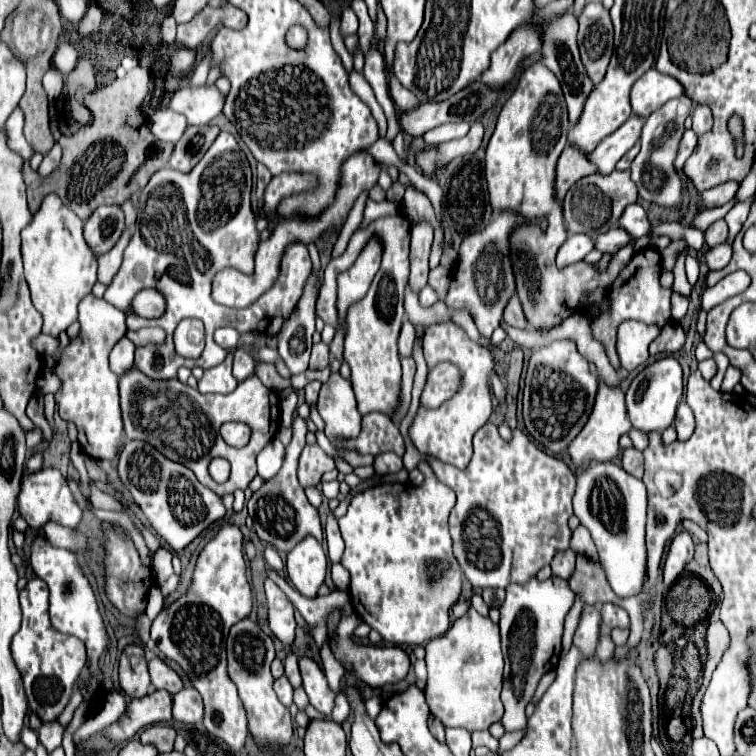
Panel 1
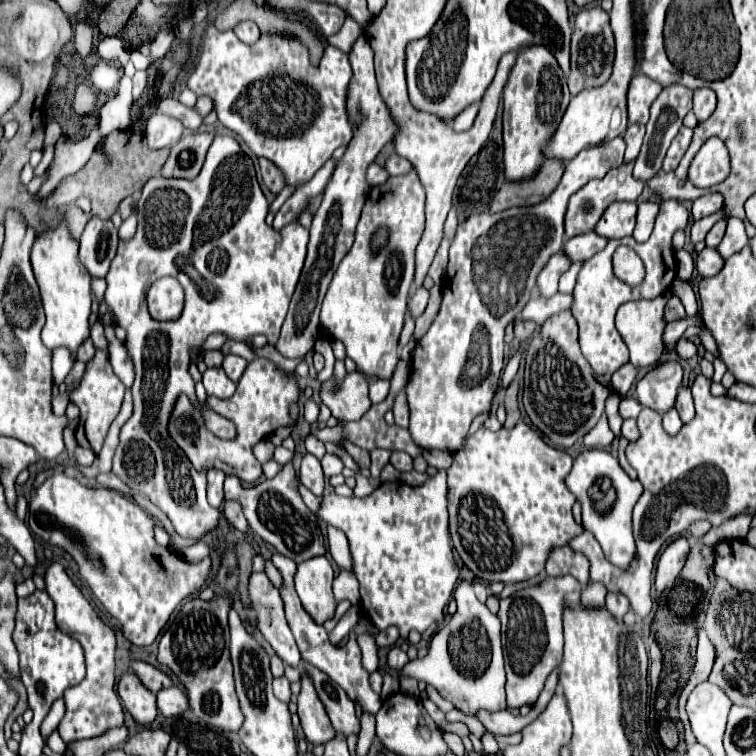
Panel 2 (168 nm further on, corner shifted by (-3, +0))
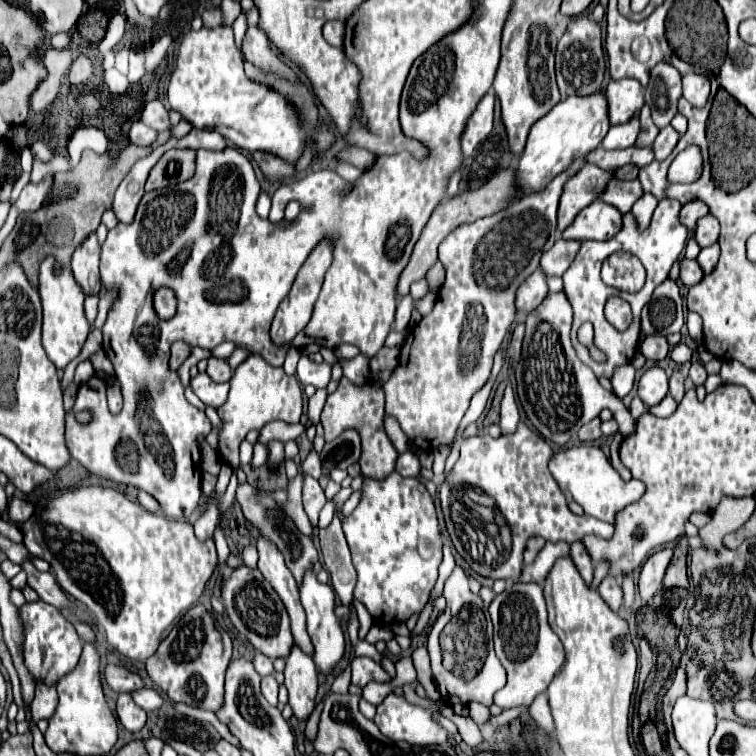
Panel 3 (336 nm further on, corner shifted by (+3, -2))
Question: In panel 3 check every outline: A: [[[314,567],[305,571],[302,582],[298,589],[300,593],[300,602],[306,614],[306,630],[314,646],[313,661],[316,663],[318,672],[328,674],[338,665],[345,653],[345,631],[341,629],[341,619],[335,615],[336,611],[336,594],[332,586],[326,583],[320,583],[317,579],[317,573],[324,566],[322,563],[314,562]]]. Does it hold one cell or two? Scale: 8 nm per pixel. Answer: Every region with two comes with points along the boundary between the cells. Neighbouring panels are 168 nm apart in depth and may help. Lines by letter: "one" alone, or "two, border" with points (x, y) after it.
A: one

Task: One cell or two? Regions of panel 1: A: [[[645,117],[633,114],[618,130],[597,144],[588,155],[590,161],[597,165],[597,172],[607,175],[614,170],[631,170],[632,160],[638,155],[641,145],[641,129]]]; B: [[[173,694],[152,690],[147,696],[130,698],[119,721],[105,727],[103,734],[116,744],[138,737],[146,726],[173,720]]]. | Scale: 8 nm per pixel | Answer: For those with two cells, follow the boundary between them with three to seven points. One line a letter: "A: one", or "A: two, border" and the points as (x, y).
A: two, border (638, 143), (636, 142), (615, 163), (615, 169)
B: one

